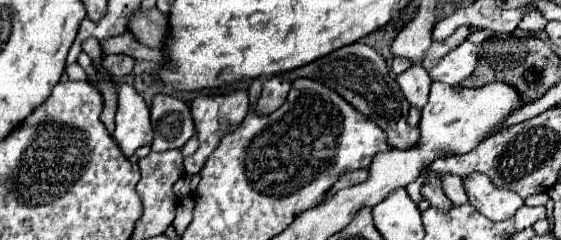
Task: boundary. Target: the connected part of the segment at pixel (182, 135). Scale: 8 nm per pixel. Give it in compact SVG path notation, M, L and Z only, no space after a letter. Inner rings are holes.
M155 94L151 102L151 124L153 124L153 152L181 148L193 134L191 110L185 102L169 96Z

